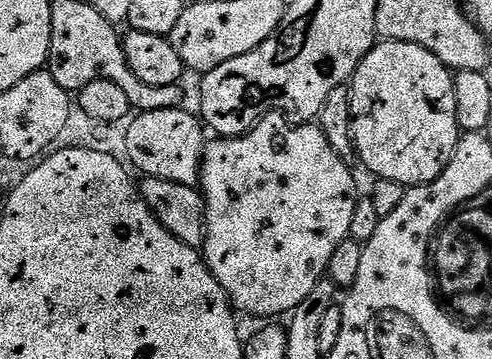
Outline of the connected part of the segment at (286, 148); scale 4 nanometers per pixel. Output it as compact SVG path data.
M280 111L266 112L265 116L248 133L244 133L242 137L217 137L206 144L205 154L201 157L201 176L199 178L199 192L205 198L205 243L203 246L203 256L205 258L205 266L211 271L211 275L215 275L215 279L221 284L227 296L229 296L230 305L233 306L238 314L244 315L244 313L250 313L253 317L265 317L261 319L277 319L280 318L277 317L280 313L285 313L284 315L292 314L293 309L299 307L299 303L303 303L303 299L307 299L307 295L311 295L315 283L326 276L331 255L335 255L335 247L339 247L339 243L343 243L349 237L351 215L355 215L355 203L359 196L359 190L357 190L357 181L353 178L353 173L349 169L352 169L350 162L339 159L339 155L335 155L335 147L331 147L331 143L327 143L327 135L323 135L320 124L291 123L290 118Z

